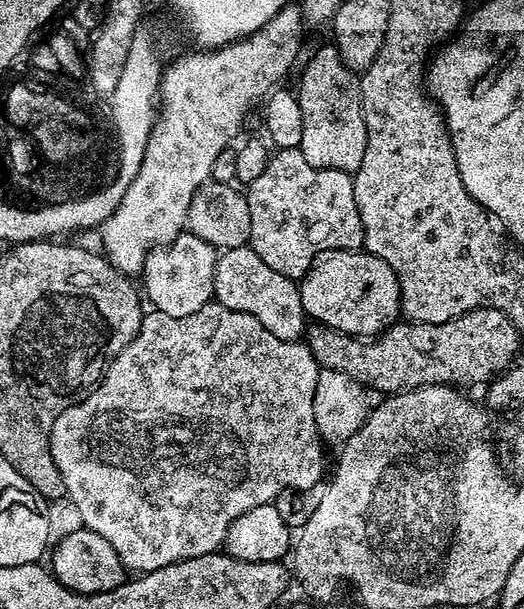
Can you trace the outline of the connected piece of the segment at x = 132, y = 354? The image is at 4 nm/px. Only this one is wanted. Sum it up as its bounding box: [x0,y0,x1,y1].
[52,303,325,575]

